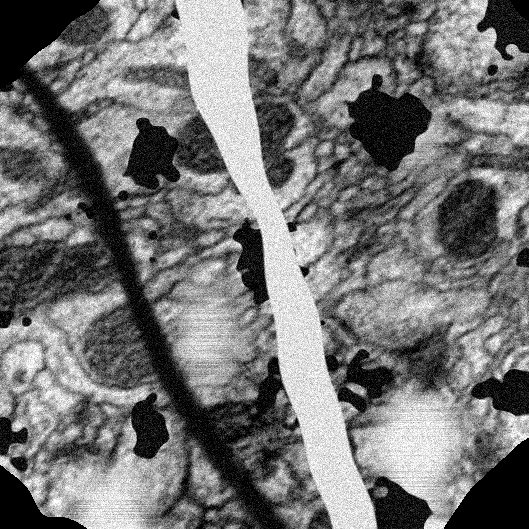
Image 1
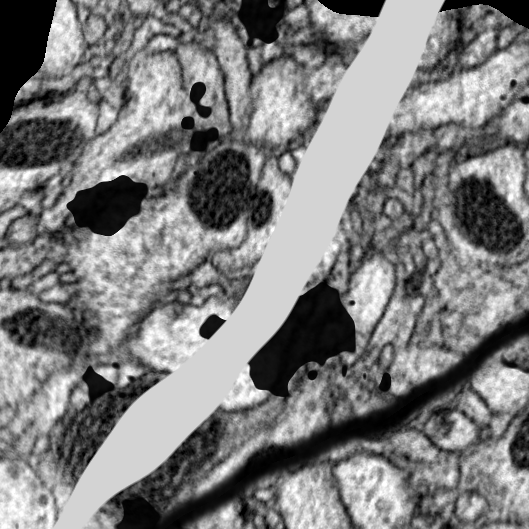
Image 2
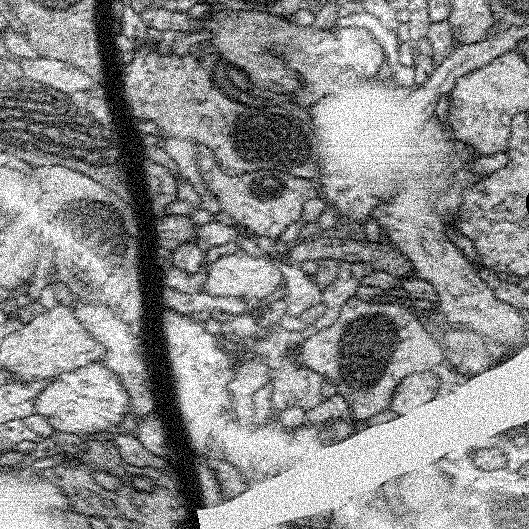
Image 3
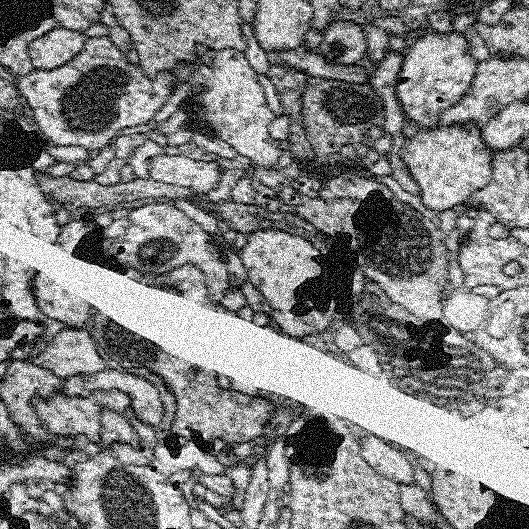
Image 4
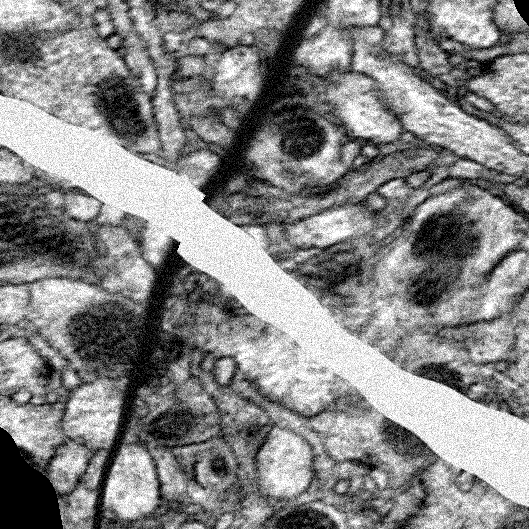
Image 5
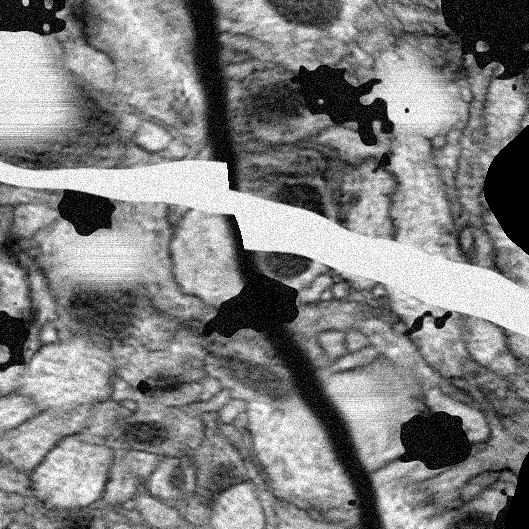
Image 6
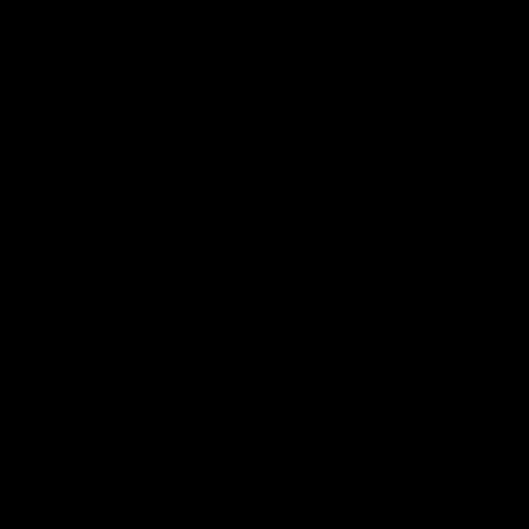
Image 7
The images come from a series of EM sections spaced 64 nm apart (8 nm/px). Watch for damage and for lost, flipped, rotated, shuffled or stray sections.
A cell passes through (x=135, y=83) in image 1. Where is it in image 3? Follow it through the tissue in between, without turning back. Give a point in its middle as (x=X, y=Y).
(x=296, y=61)

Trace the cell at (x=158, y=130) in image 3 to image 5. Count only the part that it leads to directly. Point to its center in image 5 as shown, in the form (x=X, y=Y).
(x=208, y=130)

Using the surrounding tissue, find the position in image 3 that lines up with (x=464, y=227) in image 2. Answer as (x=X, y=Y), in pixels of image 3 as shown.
(x=351, y=336)

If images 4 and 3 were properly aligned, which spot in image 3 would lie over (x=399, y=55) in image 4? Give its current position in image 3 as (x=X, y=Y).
(x=127, y=427)

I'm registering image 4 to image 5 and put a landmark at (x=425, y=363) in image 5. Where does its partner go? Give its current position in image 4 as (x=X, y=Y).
(x=154, y=23)

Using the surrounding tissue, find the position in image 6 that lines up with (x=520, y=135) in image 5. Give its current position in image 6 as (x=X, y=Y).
(x=483, y=337)

